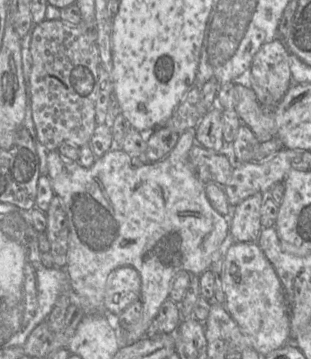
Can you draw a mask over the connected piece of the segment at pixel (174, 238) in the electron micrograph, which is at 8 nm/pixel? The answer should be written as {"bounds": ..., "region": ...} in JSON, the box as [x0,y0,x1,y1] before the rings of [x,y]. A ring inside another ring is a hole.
{"bounds":[47,129,231,343],"region":[[[187,129],[179,134],[178,141],[171,152],[162,160],[157,162],[135,163],[129,155],[120,147],[116,147],[112,140],[112,147],[101,157],[96,157],[95,162],[89,168],[82,167],[77,161],[64,159],[58,150],[49,150],[47,154],[47,176],[50,179],[51,187],[54,194],[62,200],[64,211],[68,221],[68,251],[66,273],[68,276],[68,289],[70,289],[70,304],[81,306],[84,314],[105,313],[104,295],[108,276],[115,269],[122,266],[131,266],[136,269],[141,278],[141,295],[142,303],[141,317],[139,321],[128,330],[120,330],[120,338],[122,343],[134,343],[137,340],[146,337],[146,330],[152,320],[154,320],[159,312],[161,305],[169,298],[171,284],[180,271],[187,271],[192,275],[200,276],[204,271],[210,269],[213,257],[219,250],[224,248],[231,240],[230,232],[228,232],[229,224],[224,215],[218,213],[210,204],[205,192],[205,185],[193,172],[190,161],[189,152],[195,144],[195,129]]]}

